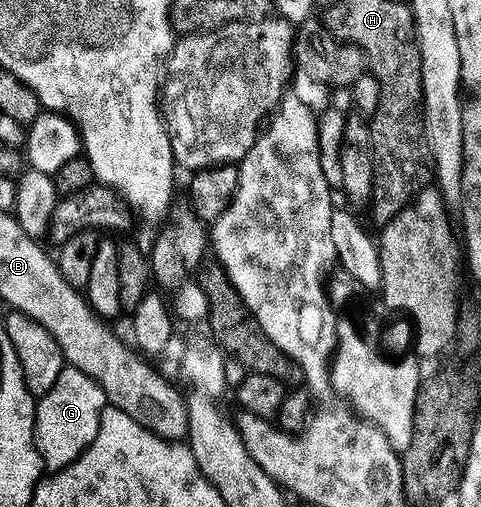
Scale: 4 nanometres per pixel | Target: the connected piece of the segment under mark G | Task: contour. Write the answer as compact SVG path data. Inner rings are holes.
M66 367L55 378L55 386L47 390L37 401L35 426L33 436L37 439L37 449L41 455L44 467L49 470L65 468L79 454L91 446L95 434L99 434L101 411L107 406L103 390L83 370Z

